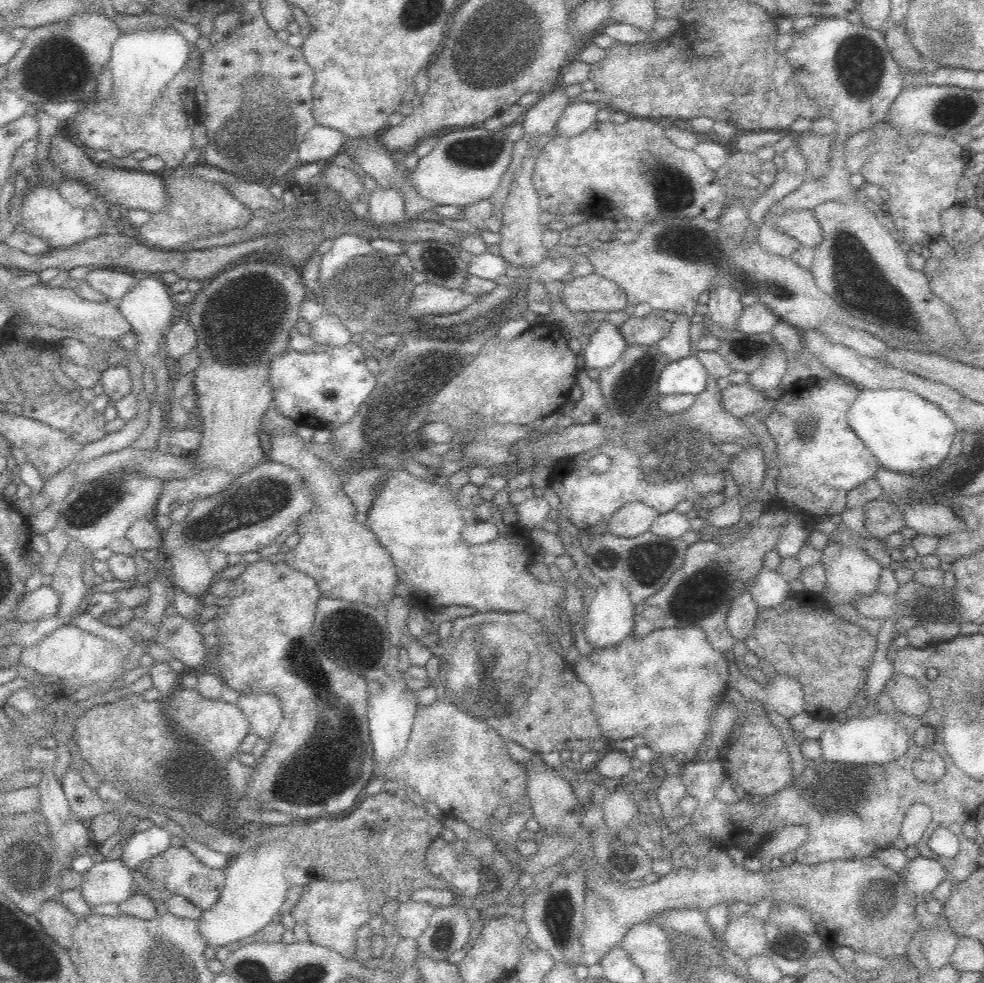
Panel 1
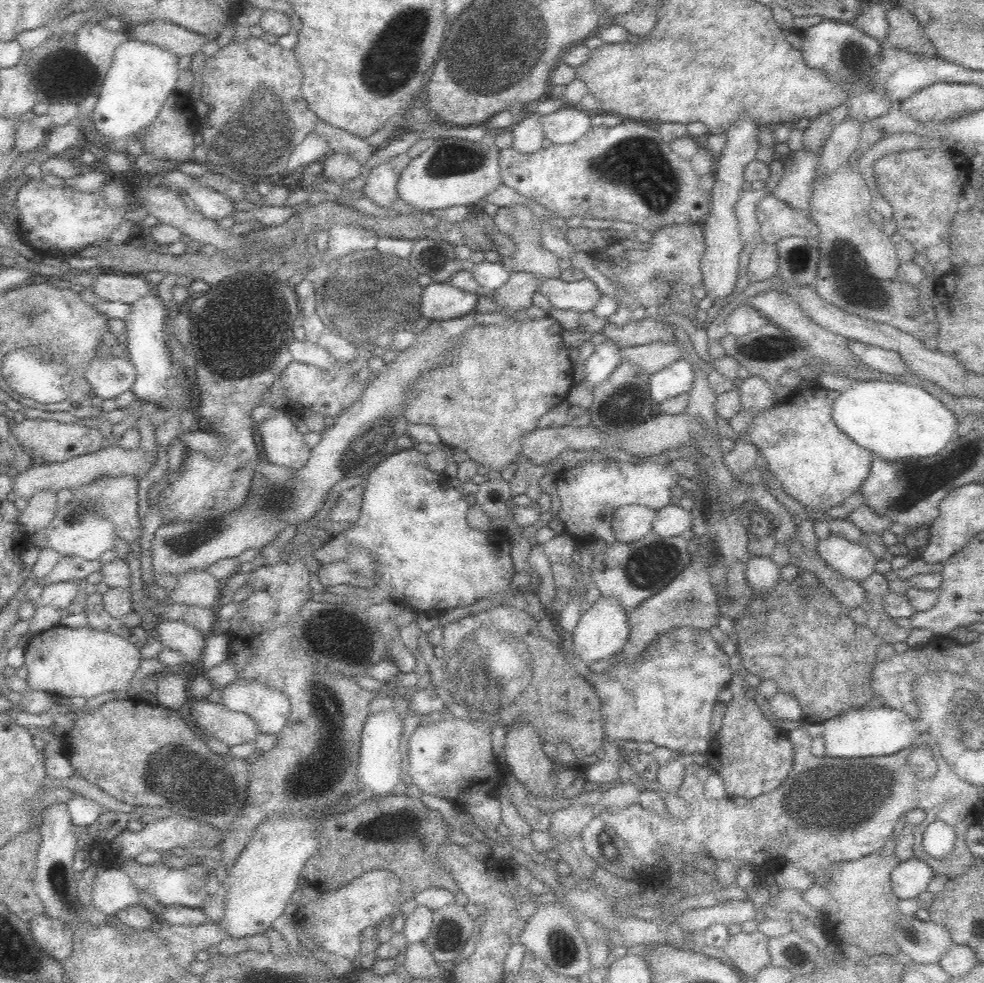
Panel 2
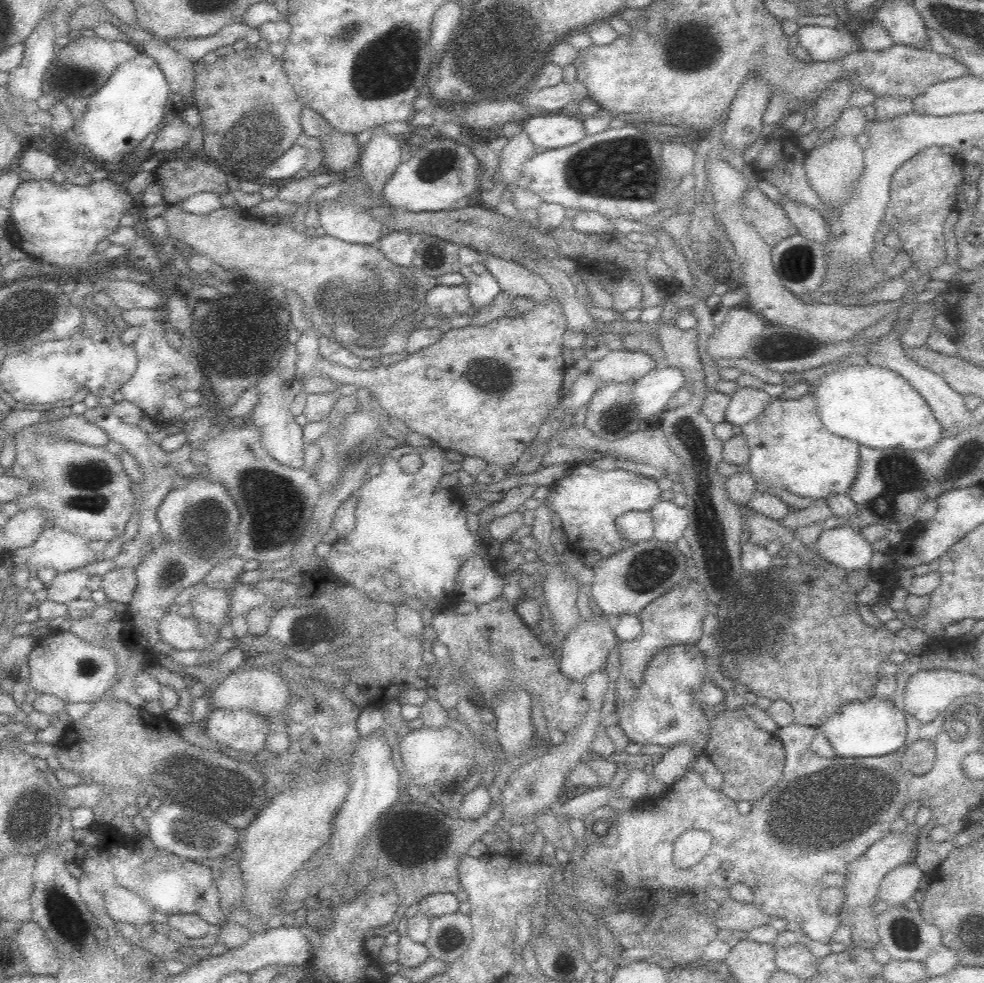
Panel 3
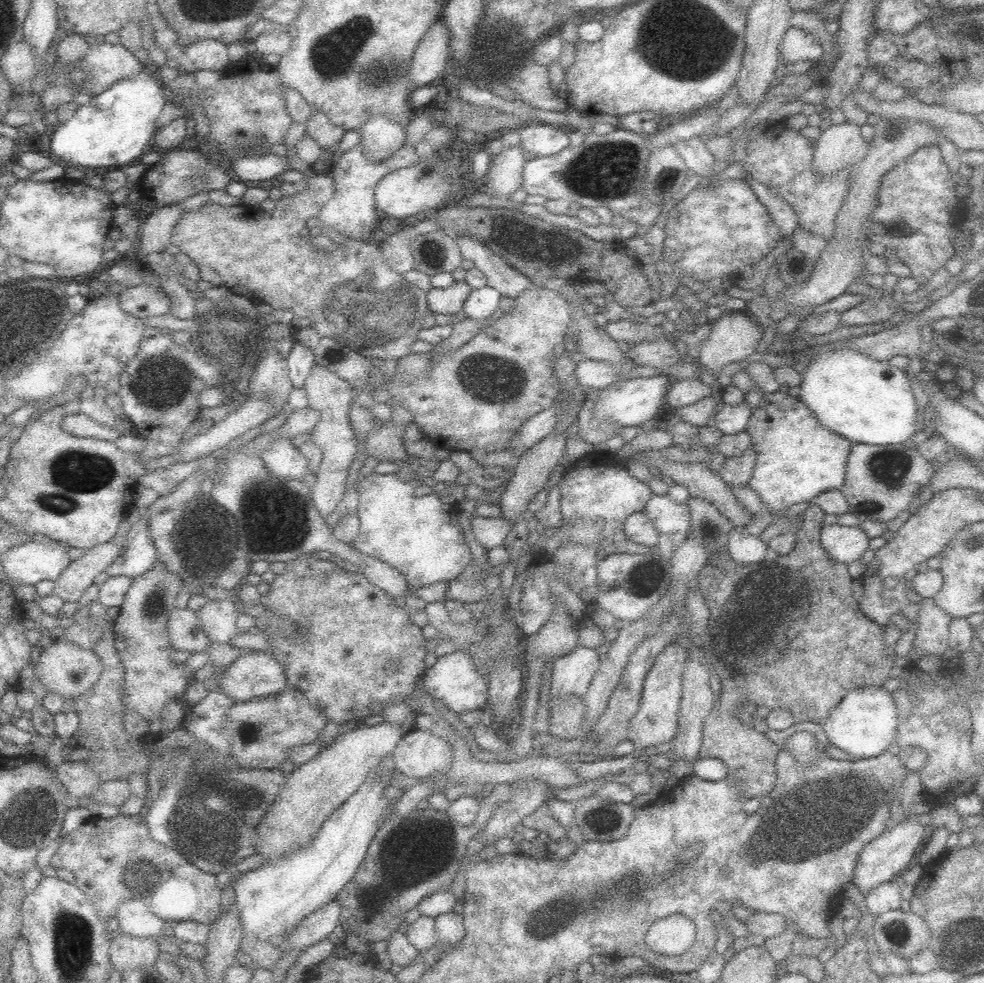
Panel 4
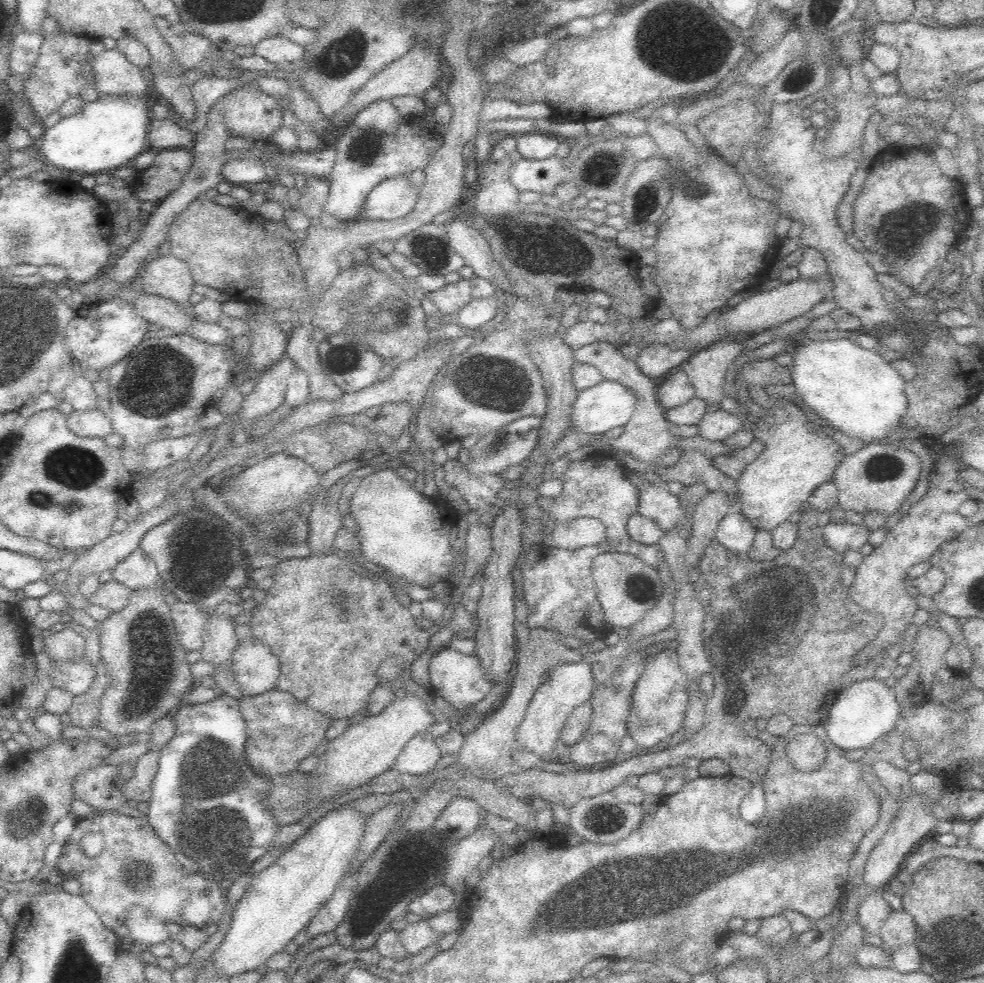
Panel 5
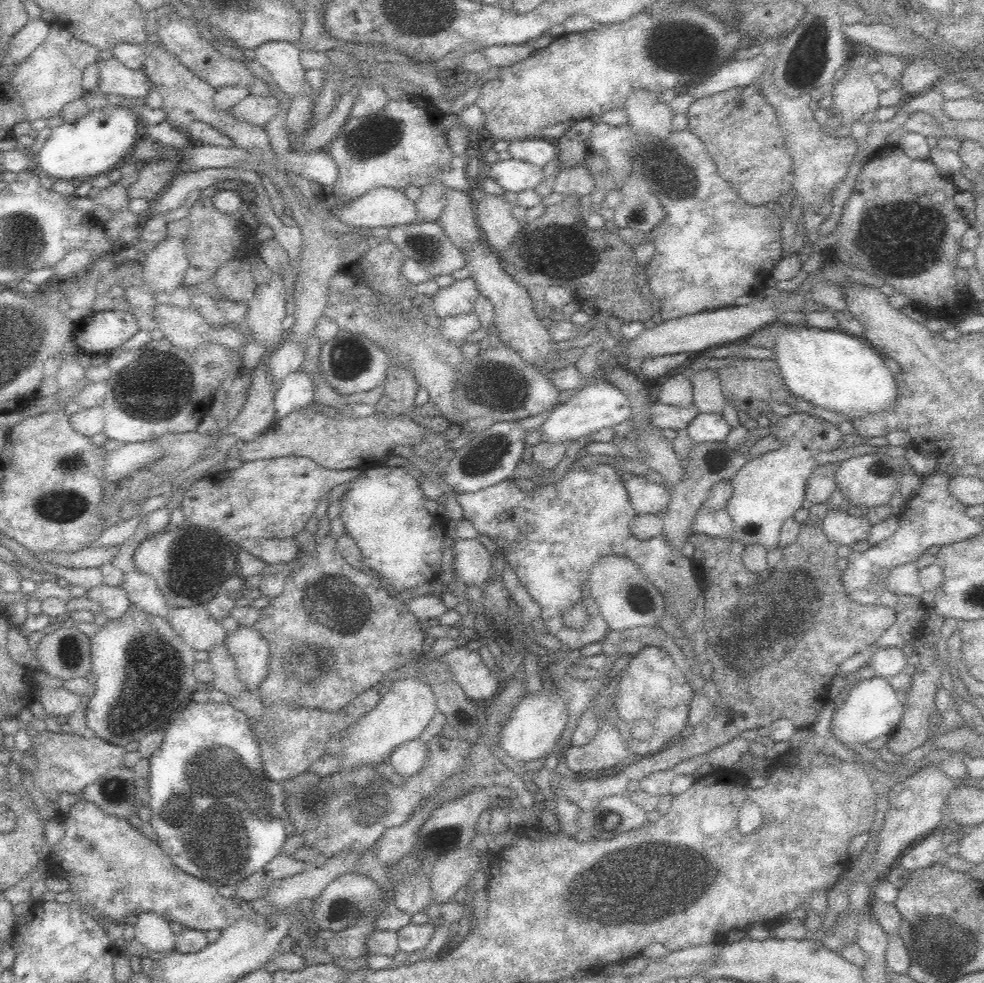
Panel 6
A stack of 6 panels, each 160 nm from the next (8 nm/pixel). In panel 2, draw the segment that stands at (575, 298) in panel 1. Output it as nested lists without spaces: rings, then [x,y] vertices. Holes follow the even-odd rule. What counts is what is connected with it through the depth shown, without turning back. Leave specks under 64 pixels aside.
[[[548,277],[538,282],[539,290],[546,298],[549,299],[550,306],[565,311],[573,311],[576,315],[583,312],[592,311],[594,306],[598,304],[600,297],[606,291],[601,289],[595,282],[592,282],[588,277],[584,277],[582,280],[574,282],[566,282],[560,277],[552,278]]]

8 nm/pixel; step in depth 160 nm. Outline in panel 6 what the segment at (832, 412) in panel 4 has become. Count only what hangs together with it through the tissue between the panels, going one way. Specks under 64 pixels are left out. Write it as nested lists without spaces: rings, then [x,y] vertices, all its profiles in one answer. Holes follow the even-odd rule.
[[[792,328],[780,330],[773,348],[780,376],[790,393],[814,406],[855,419],[878,414],[896,398],[895,374],[884,365],[882,354],[859,339],[834,330]]]

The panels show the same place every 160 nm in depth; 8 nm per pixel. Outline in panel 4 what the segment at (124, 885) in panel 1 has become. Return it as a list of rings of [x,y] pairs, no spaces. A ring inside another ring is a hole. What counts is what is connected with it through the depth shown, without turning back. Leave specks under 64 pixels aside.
[[[144,900],[121,902],[115,918],[115,922],[120,922],[120,927],[116,929],[132,937],[148,938],[167,935],[162,933],[162,920],[148,911]]]

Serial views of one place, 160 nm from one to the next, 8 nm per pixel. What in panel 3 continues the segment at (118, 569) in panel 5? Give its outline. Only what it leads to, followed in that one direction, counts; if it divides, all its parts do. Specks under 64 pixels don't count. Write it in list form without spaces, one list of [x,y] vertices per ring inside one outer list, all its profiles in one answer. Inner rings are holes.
[[[97,404],[92,407],[92,410],[86,410],[83,415],[86,416],[86,420],[88,420],[88,422],[102,427],[108,433],[109,440],[114,440],[114,442],[121,444],[124,450],[128,452],[137,462],[139,471],[143,475],[137,484],[137,489],[139,489],[139,503],[137,504],[137,507],[140,518],[136,536],[122,546],[122,552],[115,558],[96,558],[96,562],[93,561],[85,566],[85,569],[91,575],[98,574],[103,576],[112,569],[130,567],[136,568],[136,566],[142,564],[142,558],[144,558],[146,553],[150,551],[150,539],[154,536],[158,536],[161,530],[157,518],[160,504],[162,504],[162,502],[166,499],[166,496],[171,492],[170,488],[182,481],[180,473],[178,473],[178,466],[180,466],[182,462],[190,460],[191,454],[196,449],[196,446],[186,441],[176,450],[166,452],[162,449],[162,447],[160,447],[160,445],[158,446],[158,444],[154,444],[154,442],[150,440],[150,434],[142,430],[138,424],[134,425],[122,421],[112,412],[110,406]]]

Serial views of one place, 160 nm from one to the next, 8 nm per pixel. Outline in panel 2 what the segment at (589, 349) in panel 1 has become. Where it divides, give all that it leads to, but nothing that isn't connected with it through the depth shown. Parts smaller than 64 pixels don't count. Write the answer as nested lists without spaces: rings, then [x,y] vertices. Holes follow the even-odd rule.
[[[612,341],[595,346],[594,352],[585,362],[584,378],[581,385],[592,392],[620,364],[621,348]]]

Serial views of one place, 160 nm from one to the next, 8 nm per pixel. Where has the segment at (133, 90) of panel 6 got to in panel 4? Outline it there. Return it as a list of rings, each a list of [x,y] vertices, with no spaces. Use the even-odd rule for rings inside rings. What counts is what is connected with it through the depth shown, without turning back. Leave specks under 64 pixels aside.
[[[104,42],[94,44],[75,68],[83,70],[87,76],[87,80],[80,83],[86,86],[77,86],[77,88],[82,92],[97,95],[124,78],[132,78],[134,74],[140,74],[144,67],[133,52],[122,44],[113,46]]]

